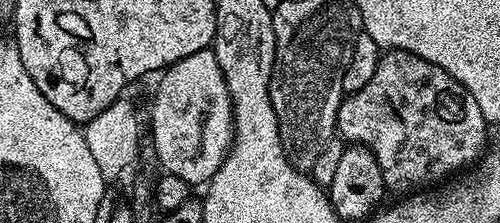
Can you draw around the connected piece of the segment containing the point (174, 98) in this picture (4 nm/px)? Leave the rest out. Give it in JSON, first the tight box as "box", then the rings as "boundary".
{"box":[152,48,232,187],"boundary":[[[211,48],[194,52],[185,59],[169,66],[159,77],[152,107],[152,148],[156,152],[157,162],[165,172],[178,175],[180,179],[194,187],[207,184],[216,174],[218,167],[227,157],[232,141],[232,100],[226,87],[222,69],[218,66],[215,50]]]}

